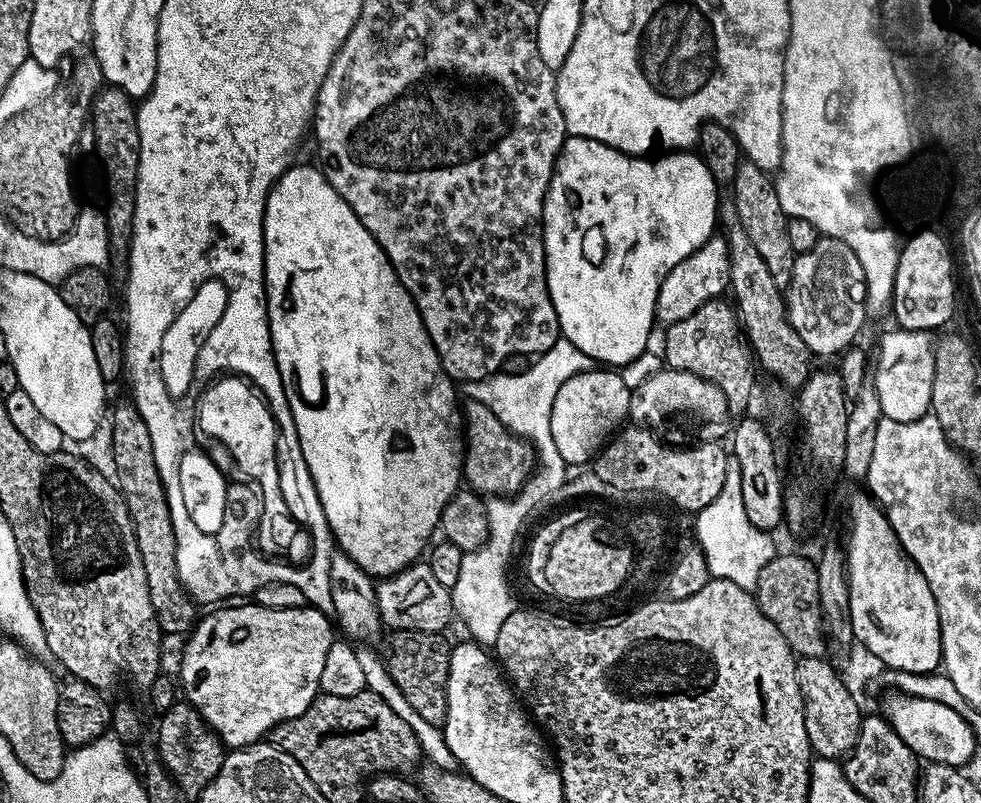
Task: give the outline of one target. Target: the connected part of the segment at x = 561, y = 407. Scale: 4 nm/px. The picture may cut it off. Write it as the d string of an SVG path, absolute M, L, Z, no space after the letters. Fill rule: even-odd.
M600 371L604 372L580 372L574 378L562 382L558 394L554 394L554 406L550 410L550 434L554 434L554 446L558 446L558 454L565 465L587 465L584 463L588 459L589 463L608 443L613 433L628 420L632 389L626 386L619 371Z

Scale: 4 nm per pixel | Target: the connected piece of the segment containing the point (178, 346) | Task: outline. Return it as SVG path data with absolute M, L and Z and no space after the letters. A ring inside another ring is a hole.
M205 286L195 289L194 296L200 299L200 304L188 304L177 311L174 322L170 322L170 330L166 330L166 334L162 334L162 346L158 357L158 371L160 373L160 381L164 384L164 390L173 398L181 398L188 392L192 380L196 376L196 359L200 353L200 347L208 341L210 330L214 330L214 326L219 322L220 315L224 312L224 301L228 298L228 289L223 286Z

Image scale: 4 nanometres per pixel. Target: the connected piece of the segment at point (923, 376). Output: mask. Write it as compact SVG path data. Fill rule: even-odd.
M899 326L893 329L876 344L876 369L871 369L870 383L876 389L883 419L914 422L929 415L932 407L934 340L928 332L911 332Z

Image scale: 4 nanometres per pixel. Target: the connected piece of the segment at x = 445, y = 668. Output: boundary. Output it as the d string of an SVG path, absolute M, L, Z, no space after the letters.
M393 631L388 640L388 656L386 654L386 665L390 678L397 684L410 706L418 712L419 717L437 726L443 725L446 718L446 682L450 670L450 654L452 648L443 639L439 632L398 632Z

